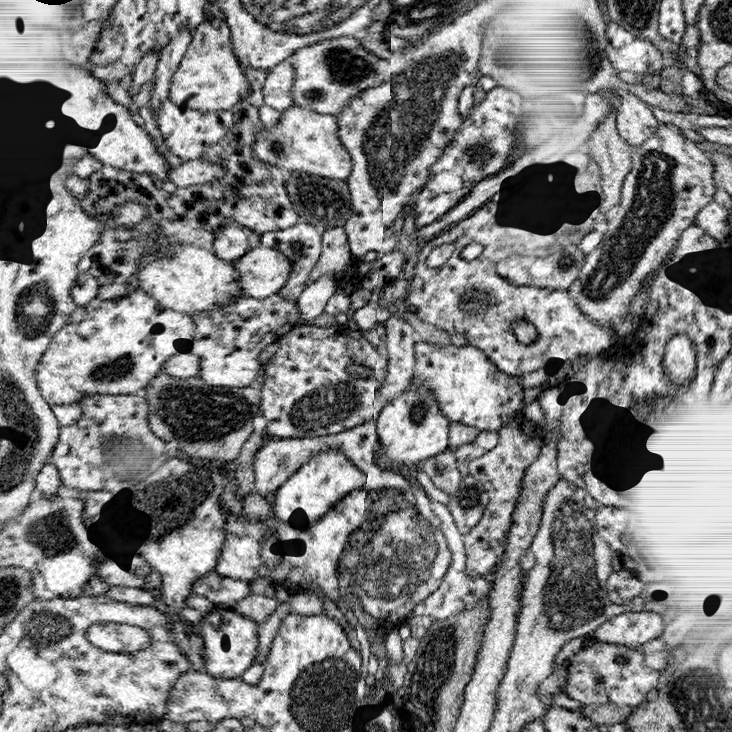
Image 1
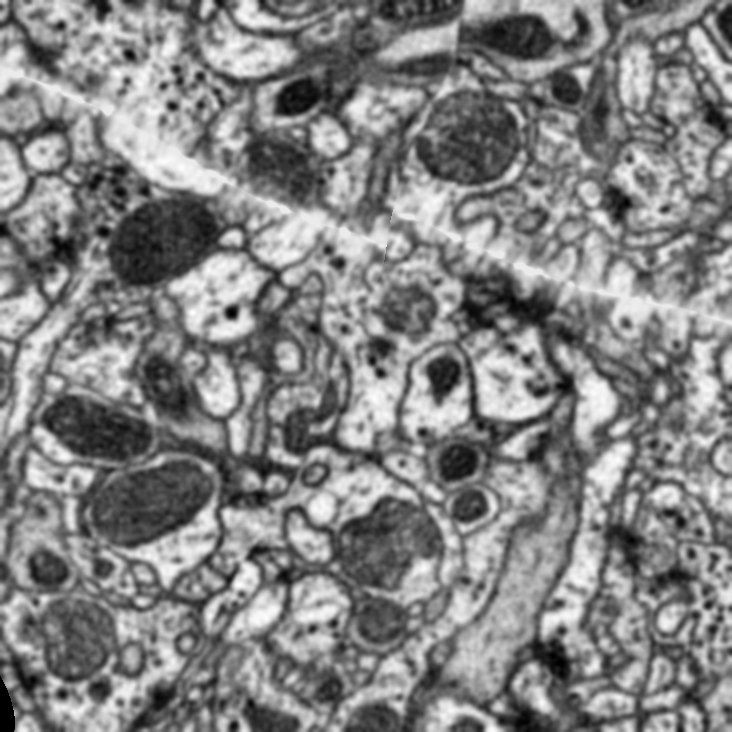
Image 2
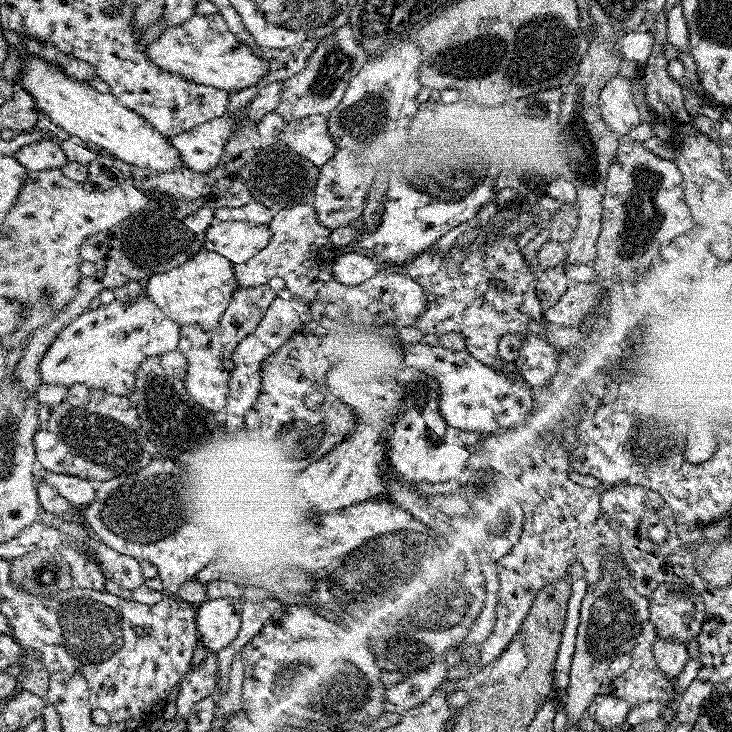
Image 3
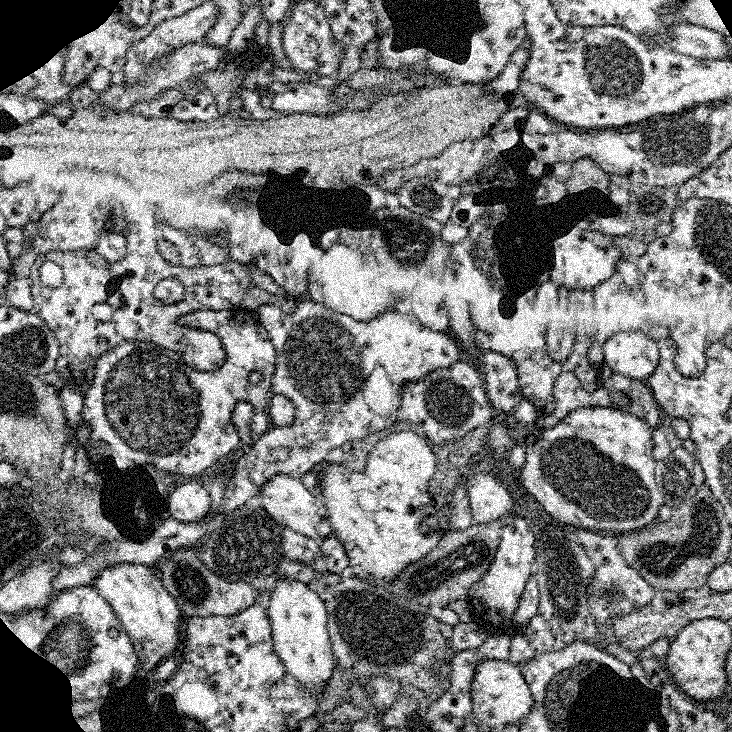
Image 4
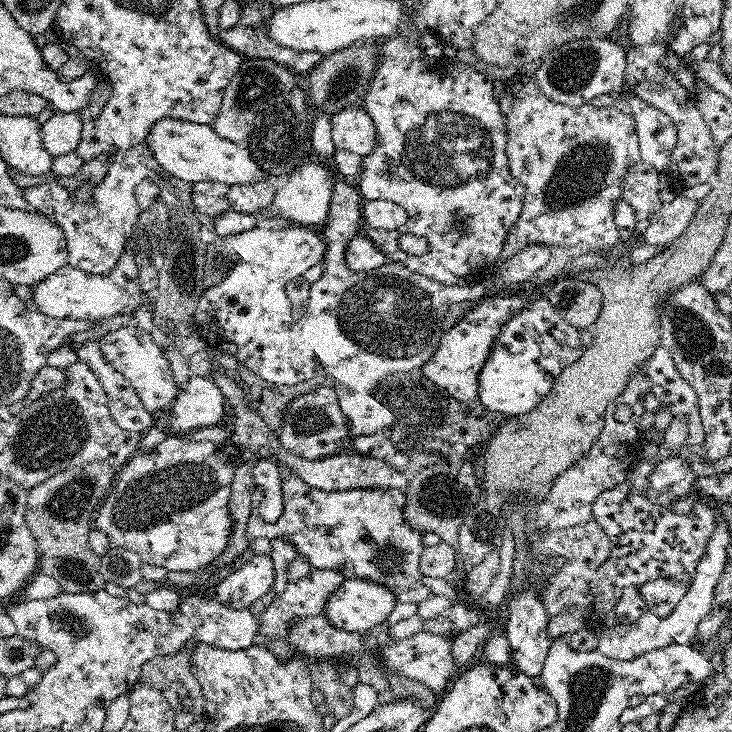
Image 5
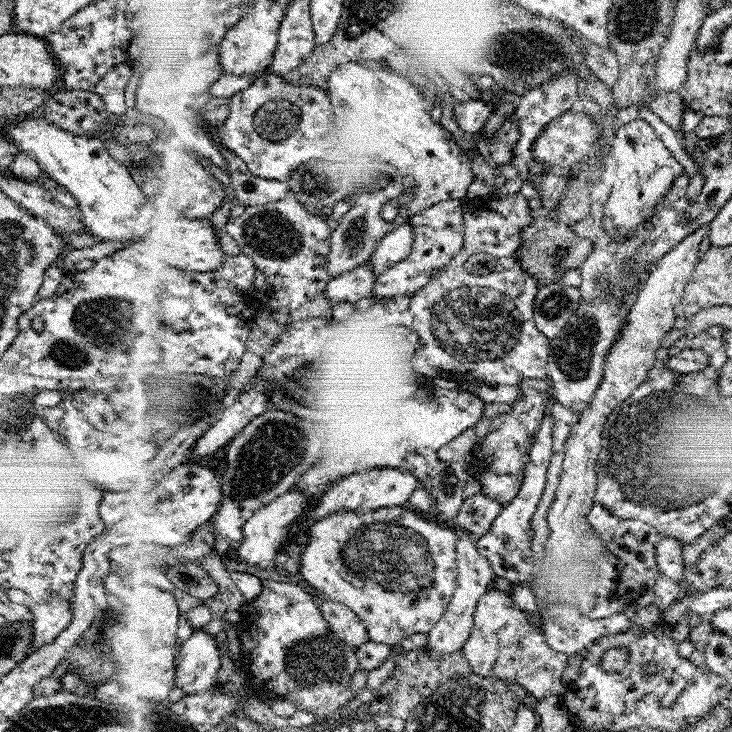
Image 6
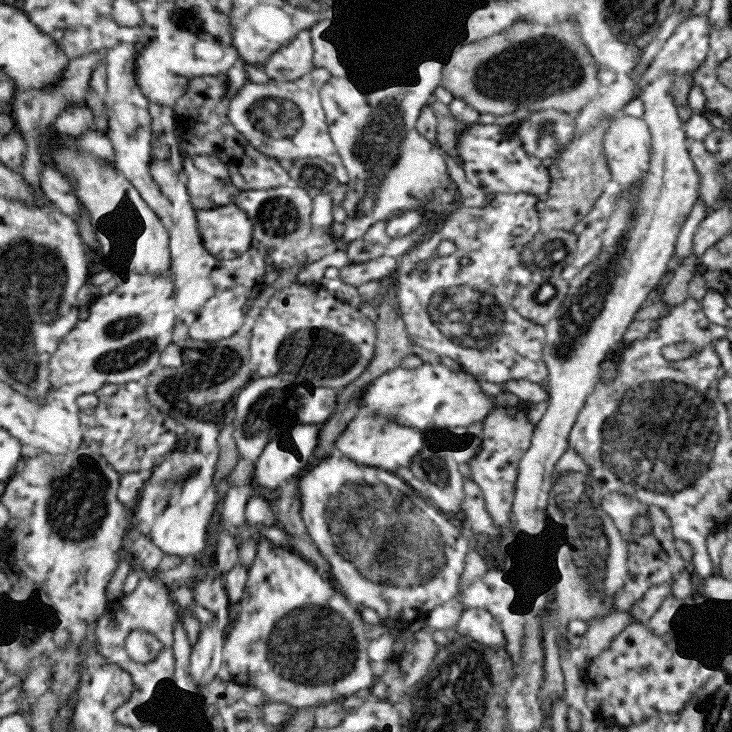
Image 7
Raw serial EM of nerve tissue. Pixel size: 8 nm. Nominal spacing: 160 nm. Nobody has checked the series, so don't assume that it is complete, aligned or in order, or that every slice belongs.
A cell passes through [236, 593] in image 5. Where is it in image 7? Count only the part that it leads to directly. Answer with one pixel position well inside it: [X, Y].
[210, 655]

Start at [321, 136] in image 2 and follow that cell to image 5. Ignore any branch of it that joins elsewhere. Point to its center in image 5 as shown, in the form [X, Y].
[354, 130]

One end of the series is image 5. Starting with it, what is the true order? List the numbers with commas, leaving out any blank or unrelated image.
5, 4, 2, 3, 1, 7, 6

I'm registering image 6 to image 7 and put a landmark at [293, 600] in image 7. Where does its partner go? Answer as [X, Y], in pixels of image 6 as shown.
[298, 624]

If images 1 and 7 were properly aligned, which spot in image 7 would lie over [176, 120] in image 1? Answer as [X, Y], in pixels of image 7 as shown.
[159, 98]

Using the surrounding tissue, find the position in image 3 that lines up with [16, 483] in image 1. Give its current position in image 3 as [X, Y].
[6, 474]

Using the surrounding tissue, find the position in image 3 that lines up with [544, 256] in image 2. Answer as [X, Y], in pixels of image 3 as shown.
[537, 268]

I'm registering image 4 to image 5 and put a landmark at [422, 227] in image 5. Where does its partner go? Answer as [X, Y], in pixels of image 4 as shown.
[229, 383]

